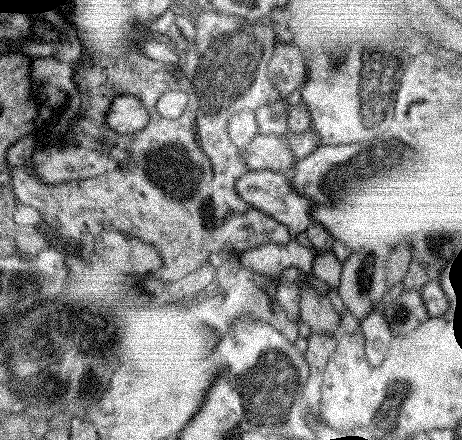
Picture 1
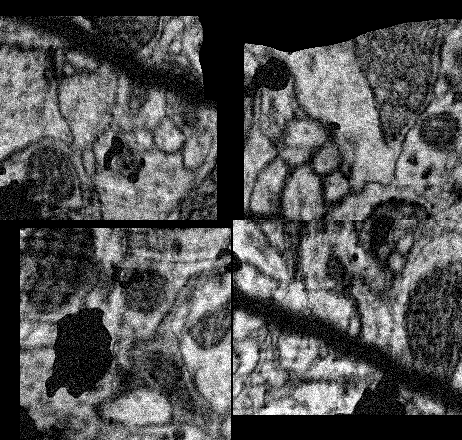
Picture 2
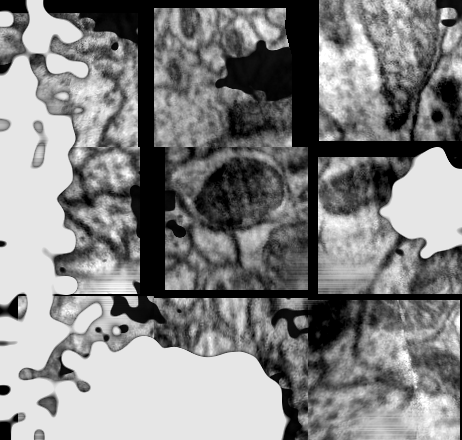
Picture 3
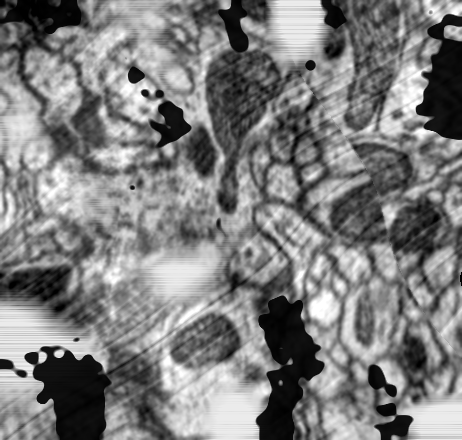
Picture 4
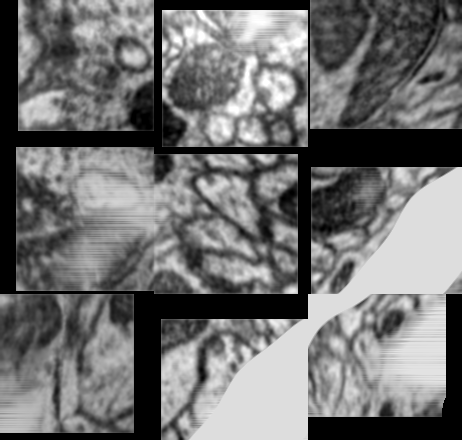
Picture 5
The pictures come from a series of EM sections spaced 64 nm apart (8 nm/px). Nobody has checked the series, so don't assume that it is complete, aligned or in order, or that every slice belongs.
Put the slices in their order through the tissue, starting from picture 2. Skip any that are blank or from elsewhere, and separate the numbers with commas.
2, 3, 4, 1, 5

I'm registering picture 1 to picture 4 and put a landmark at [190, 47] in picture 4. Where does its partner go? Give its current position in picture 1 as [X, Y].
[190, 36]

